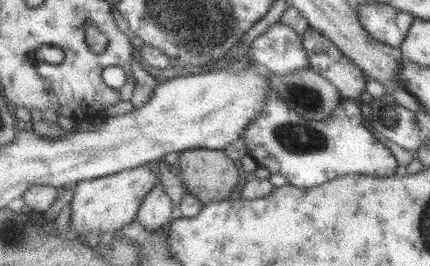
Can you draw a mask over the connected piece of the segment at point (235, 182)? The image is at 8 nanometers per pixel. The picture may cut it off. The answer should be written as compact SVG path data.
M187 149L178 153L181 180L186 191L196 195L203 205L213 201L225 201L236 197L237 187L241 183L241 167L236 160L225 155L223 150Z

